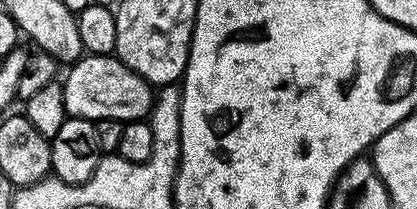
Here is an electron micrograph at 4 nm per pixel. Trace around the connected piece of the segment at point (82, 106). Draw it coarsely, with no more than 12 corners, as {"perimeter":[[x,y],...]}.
{"perimeter":[[115,55],[80,57],[62,80],[77,120],[145,119],[147,80]]}

